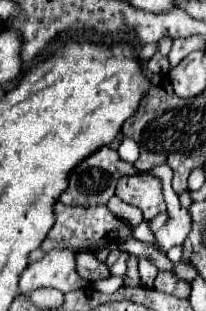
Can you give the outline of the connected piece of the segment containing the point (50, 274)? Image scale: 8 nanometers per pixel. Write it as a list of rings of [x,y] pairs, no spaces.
[[[52,249],[40,261],[30,263],[20,277],[20,293],[28,293],[38,287],[54,287],[62,293],[84,287],[84,279],[76,271],[74,249]]]

